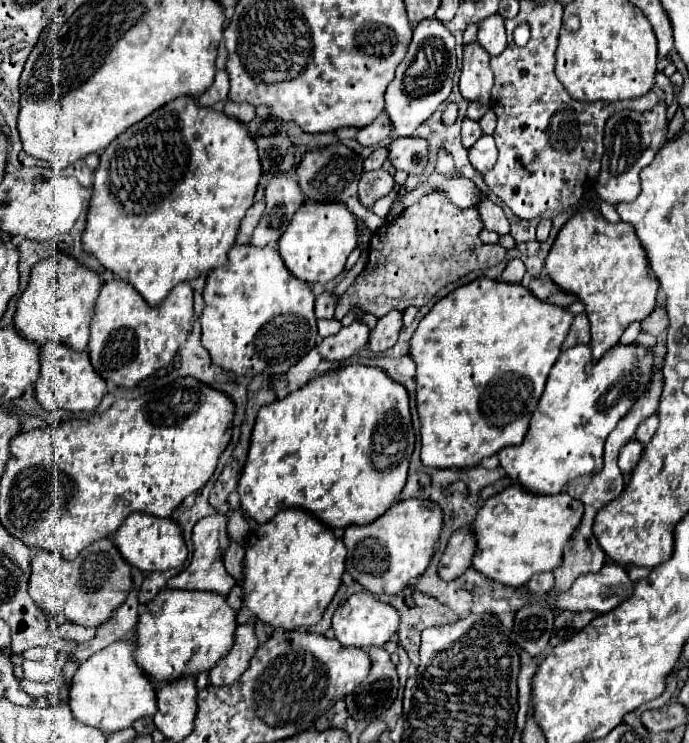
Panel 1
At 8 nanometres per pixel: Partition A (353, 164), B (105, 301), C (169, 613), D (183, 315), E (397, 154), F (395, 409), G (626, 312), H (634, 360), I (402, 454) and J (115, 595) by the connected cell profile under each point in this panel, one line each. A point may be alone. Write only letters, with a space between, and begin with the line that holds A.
A
B D
C
E
F I
G
H
J

